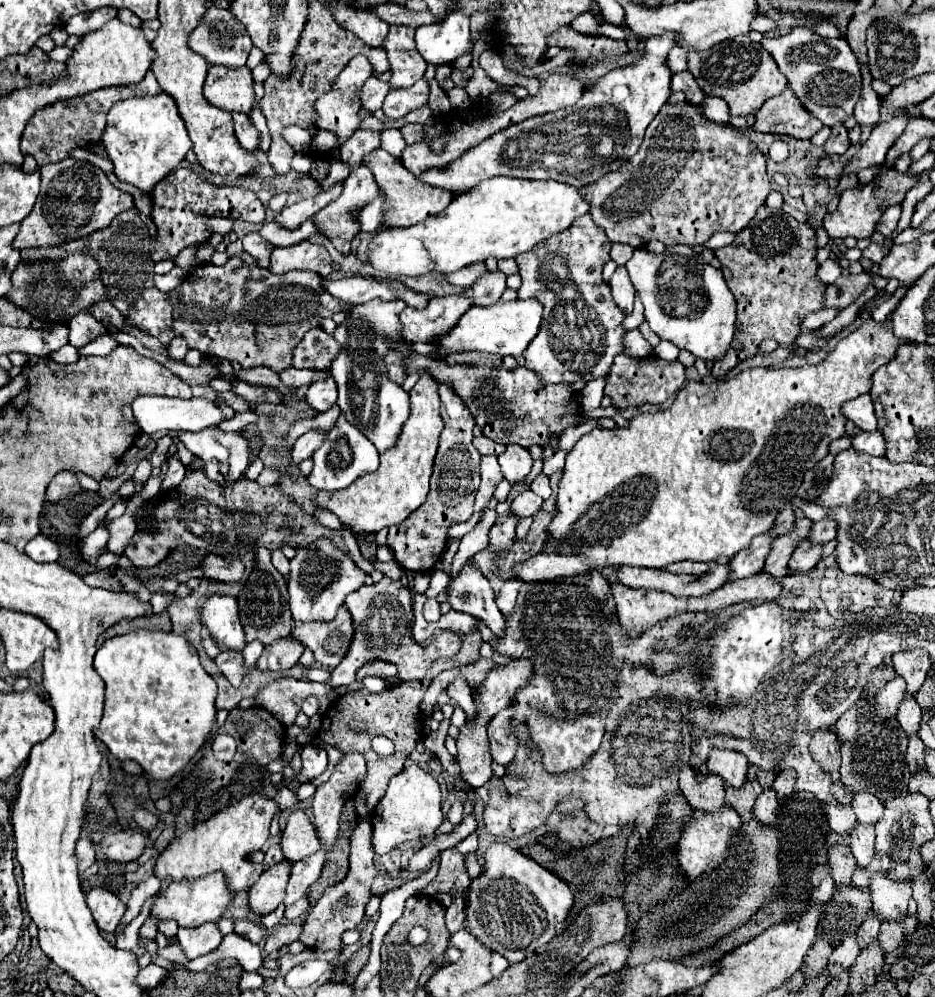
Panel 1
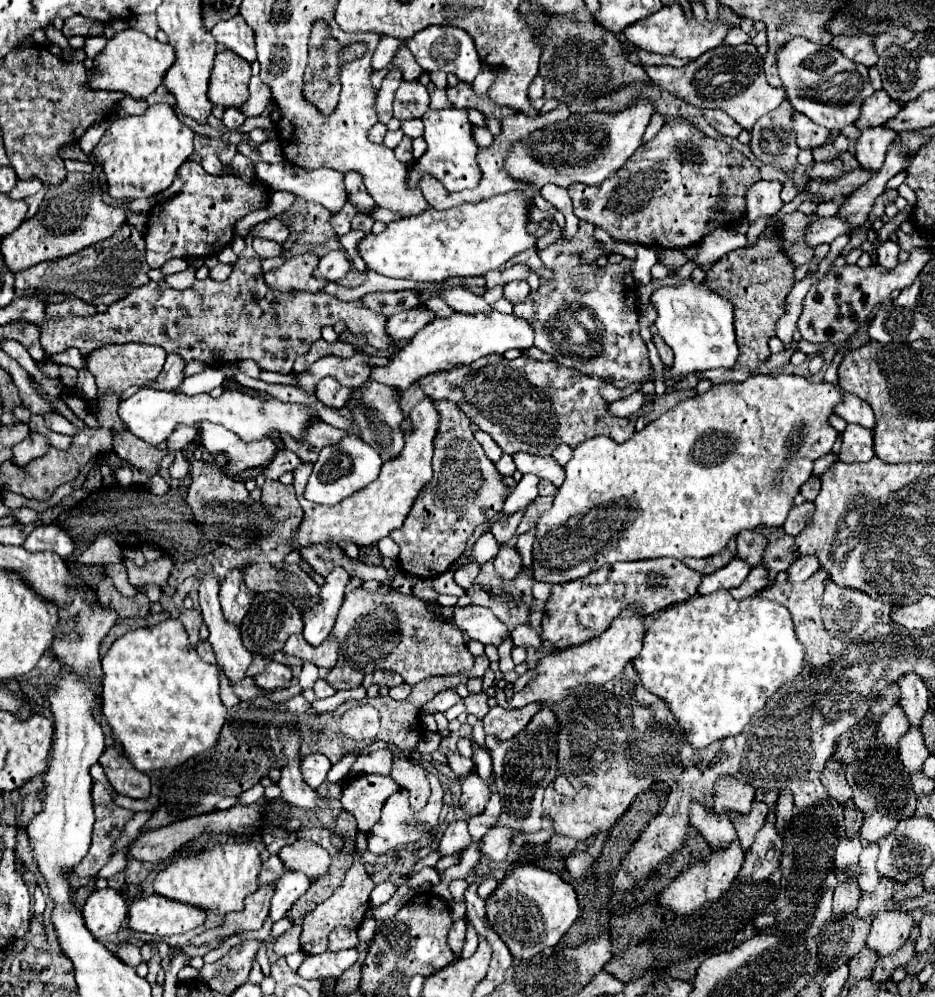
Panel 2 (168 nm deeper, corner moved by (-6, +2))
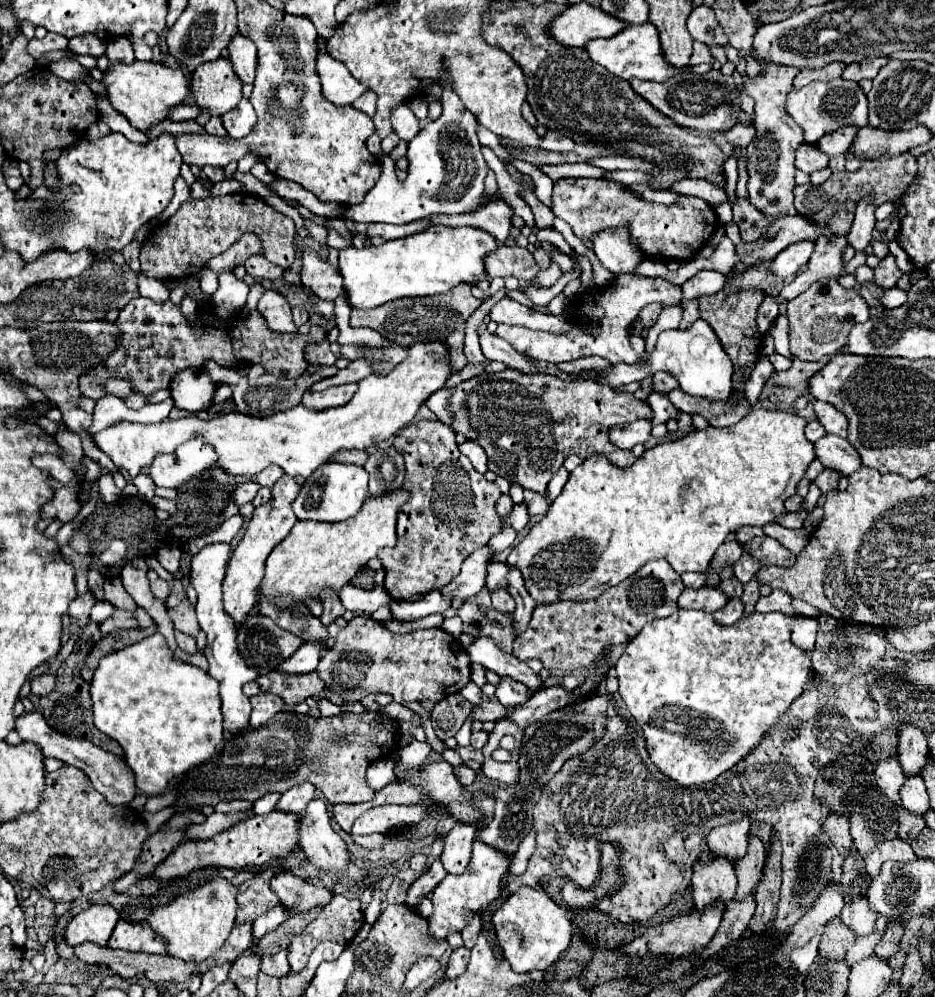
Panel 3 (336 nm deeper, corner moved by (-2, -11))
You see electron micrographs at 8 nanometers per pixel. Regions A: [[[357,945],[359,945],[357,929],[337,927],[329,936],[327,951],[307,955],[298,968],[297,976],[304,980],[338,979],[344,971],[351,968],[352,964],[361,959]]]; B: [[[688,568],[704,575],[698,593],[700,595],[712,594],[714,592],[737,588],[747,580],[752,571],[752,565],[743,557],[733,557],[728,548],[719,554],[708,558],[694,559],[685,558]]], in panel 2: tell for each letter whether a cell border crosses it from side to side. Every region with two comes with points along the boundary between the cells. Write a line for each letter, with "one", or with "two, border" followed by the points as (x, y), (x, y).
A: two, border (355, 947), (341, 949), (327, 951)
B: two, border (733, 557), (715, 571), (704, 575)

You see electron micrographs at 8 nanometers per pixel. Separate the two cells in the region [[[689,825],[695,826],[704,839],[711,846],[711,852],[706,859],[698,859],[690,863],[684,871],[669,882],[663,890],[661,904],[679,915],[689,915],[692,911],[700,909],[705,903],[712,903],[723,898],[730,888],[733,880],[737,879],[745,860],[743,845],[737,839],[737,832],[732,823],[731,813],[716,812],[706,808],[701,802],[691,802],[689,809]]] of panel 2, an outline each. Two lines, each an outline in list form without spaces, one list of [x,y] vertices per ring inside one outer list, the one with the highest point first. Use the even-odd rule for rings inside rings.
[[[691,802],[689,809],[689,825],[695,826],[711,849],[729,846],[737,839],[737,832],[732,823],[731,813],[716,812],[706,808],[701,802]]]
[[[739,839],[730,842],[729,846],[711,849],[706,859],[698,859],[690,863],[678,877],[669,882],[660,896],[662,906],[671,909],[675,914],[689,915],[705,903],[712,903],[723,898],[733,880],[737,879],[744,860],[745,852]]]

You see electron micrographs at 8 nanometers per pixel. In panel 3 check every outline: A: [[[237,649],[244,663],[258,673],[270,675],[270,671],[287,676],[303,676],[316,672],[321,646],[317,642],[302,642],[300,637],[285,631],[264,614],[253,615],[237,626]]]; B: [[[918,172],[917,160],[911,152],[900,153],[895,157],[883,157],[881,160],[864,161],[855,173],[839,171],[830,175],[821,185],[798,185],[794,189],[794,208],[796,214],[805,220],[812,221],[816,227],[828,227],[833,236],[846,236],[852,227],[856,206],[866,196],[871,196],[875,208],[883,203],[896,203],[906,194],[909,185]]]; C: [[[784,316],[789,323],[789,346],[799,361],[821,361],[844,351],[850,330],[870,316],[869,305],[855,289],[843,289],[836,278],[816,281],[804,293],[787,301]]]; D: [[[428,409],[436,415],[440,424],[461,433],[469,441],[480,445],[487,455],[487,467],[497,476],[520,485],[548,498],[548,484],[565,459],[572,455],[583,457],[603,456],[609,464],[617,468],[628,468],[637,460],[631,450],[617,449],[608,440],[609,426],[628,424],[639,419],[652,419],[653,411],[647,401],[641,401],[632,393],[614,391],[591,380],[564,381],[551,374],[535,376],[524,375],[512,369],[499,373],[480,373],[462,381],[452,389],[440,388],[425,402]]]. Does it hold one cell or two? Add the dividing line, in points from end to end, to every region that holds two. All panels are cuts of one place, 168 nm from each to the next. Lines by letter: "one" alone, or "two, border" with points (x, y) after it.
A: two, border (303, 642), (289, 657), (281, 661), (274, 670)
B: one
C: one
D: one

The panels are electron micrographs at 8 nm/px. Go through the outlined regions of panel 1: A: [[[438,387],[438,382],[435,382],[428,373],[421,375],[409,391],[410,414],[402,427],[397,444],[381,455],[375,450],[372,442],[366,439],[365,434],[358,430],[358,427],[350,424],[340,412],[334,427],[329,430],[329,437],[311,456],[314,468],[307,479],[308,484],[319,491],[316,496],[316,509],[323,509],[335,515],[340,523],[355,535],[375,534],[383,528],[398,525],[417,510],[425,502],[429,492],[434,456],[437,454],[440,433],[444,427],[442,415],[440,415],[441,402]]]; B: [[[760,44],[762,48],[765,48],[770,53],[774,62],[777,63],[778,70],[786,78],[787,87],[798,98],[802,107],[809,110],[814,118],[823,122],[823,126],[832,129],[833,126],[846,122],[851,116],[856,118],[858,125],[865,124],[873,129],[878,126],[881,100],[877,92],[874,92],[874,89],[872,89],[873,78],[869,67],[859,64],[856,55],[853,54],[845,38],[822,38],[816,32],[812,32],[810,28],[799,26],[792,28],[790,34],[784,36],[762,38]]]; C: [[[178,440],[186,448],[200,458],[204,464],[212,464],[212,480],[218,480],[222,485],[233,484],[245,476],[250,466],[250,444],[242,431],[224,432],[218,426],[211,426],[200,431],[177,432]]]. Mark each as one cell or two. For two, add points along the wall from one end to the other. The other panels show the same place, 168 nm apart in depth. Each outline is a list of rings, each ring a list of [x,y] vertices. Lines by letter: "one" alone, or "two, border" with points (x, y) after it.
A: two, border (379, 455), (378, 466), (373, 471), (358, 477), (343, 489), (319, 491)
B: two, border (861, 65), (861, 93), (854, 106), (853, 115)
C: one

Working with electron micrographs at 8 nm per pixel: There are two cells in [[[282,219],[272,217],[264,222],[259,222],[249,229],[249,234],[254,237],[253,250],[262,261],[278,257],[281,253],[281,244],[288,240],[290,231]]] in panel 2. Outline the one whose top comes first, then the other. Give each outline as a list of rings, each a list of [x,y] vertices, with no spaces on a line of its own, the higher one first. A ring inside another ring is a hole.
[[[272,217],[269,220],[255,224],[253,228],[249,229],[249,234],[252,237],[267,238],[267,240],[275,240],[279,244],[283,244],[290,236],[288,229],[282,219]]]
[[[254,237],[253,239],[253,250],[262,261],[278,257],[281,253],[281,244],[279,242],[260,237]]]

